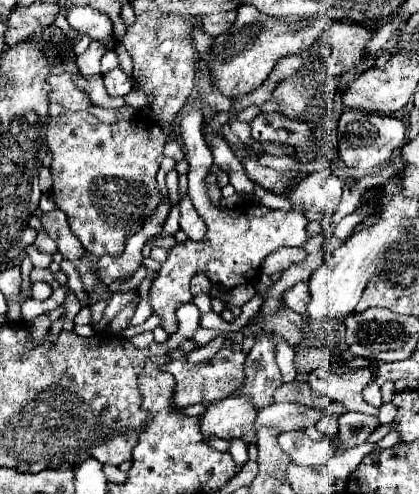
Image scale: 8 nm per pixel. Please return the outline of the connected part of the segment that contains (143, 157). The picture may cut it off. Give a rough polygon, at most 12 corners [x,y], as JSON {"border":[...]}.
{"border":[[49,118],[51,196],[95,256],[161,204],[153,124]]}

